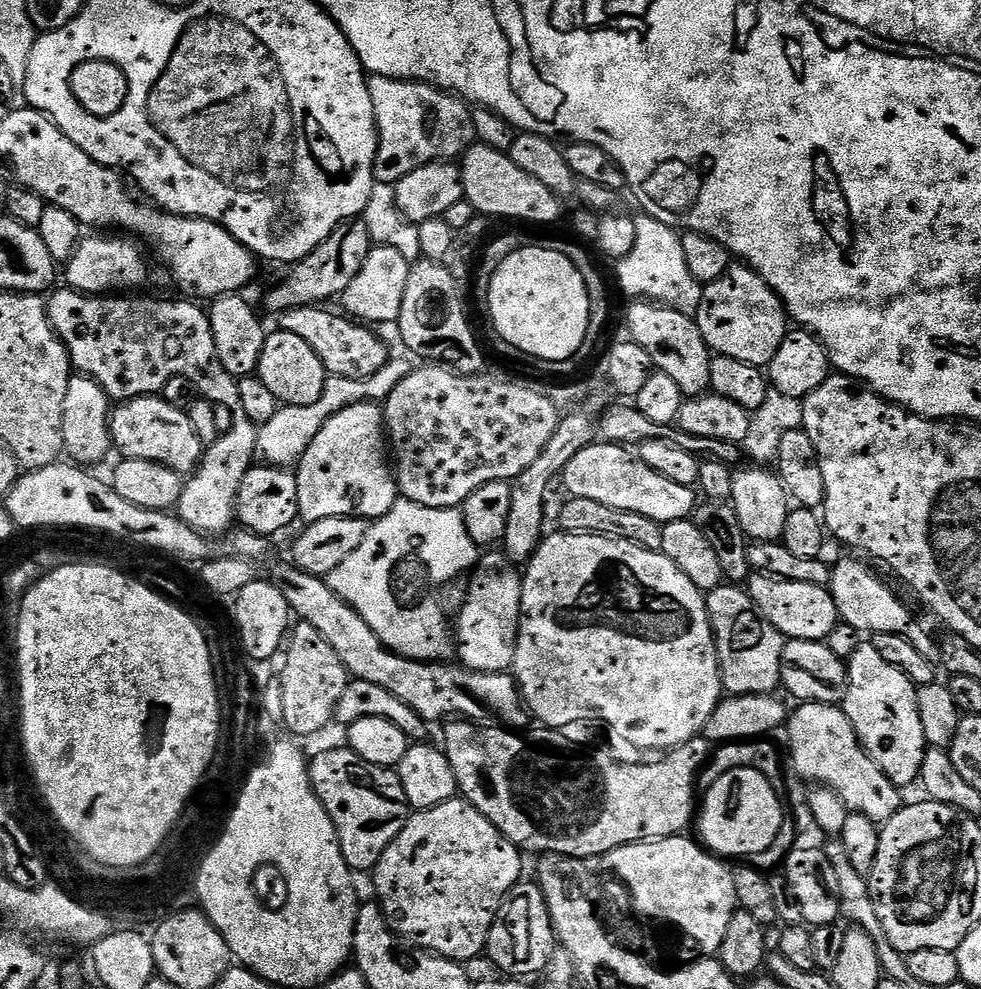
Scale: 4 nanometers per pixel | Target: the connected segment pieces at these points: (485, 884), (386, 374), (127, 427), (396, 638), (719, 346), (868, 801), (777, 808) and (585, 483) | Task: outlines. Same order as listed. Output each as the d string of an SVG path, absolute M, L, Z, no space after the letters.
M463 798L448 800L442 806L434 806L425 812L412 812L409 815L406 826L398 834L398 838L394 838L394 842L390 842L390 846L386 846L382 858L376 863L376 867L371 873L371 876L373 875L372 884L376 887L377 897L375 896L375 899L388 920L388 927L400 937L401 941L408 943L409 940L412 943L409 945L431 952L433 956L442 956L446 960L455 960L457 962L472 960L479 952L481 955L487 949L490 926L494 922L496 911L503 906L504 899L508 896L510 889L521 883L522 876L520 876L520 871L523 870L524 864L520 861L520 856L522 857L521 849L509 842L473 804L468 803Z
M389 359L388 364L382 366L382 370L369 376L329 375L322 390L322 398L318 398L318 402L310 402L310 406L281 406L274 414L274 418L270 418L270 422L259 425L256 433L256 450L259 459L272 466L295 465L331 416L352 404L364 401L382 402L386 399L394 390L394 386L398 386L402 378L412 373L414 364L411 359L408 360Z
M160 394L117 403L110 412L110 427L115 451L120 451L125 460L149 460L187 474L199 466L200 455L206 452L198 434L194 434L187 411L170 406Z
M414 504L408 511L412 512L393 510L377 519L369 527L366 538L362 538L362 546L358 546L358 550L354 550L354 554L350 554L350 558L339 564L326 579L334 594L338 594L364 619L366 626L378 634L387 648L412 660L440 662L454 652L454 632L450 627L450 616L448 620L448 612L444 609L444 591L455 580L463 581L475 569L478 546L466 530L460 508Z
M743 262L733 263L731 268L714 282L704 285L702 306L698 306L694 317L698 330L702 330L702 338L706 342L709 352L717 356L738 358L738 362L746 362L755 368L764 368L778 354L778 346L790 331L790 317L784 303L768 283Z
M801 703L786 721L788 748L792 751L792 764L804 780L813 785L834 790L847 806L849 813L857 812L882 826L902 807L901 789L886 778L886 774L871 760L856 736L850 718L843 707L834 704Z
M735 768L707 785L708 793L705 796L703 793L698 808L699 839L703 847L720 858L751 858L766 851L785 827L784 808L776 787L757 768Z
M587 444L582 450L578 450L578 454L574 454L574 458L570 458L570 462L566 462L562 473L563 491L569 497L591 498L614 510L642 514L661 526L689 519L696 511L697 489L670 482L666 474L658 474L658 470L654 470L647 459L639 460L632 452L635 451L622 444Z

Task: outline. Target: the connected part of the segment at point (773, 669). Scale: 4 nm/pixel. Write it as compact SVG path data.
M721 586L707 593L706 599L712 633L716 635L723 691L734 696L775 693L782 684L782 650L786 637L766 622L743 587Z

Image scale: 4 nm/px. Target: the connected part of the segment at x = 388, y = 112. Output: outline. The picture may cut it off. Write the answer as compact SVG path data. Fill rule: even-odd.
M369 75L368 89L376 119L374 174L379 183L394 186L406 178L410 170L418 170L418 166L427 164L455 161L470 145L477 143L468 101L437 88L435 84Z

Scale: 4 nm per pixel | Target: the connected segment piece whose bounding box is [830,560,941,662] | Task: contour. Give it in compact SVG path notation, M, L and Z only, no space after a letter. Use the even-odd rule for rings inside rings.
M840 560L832 568L830 591L839 619L854 626L857 633L871 634L889 632L905 636L910 643L926 658L933 662L941 659L939 643L908 613L908 608L863 564L860 560Z

